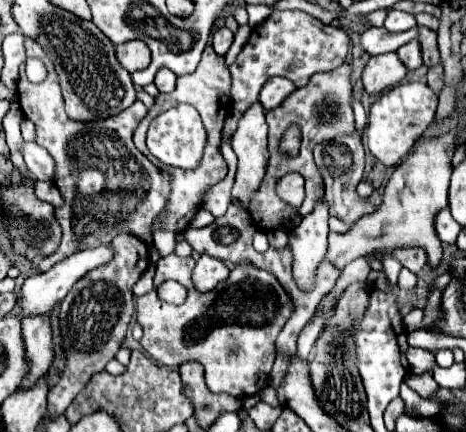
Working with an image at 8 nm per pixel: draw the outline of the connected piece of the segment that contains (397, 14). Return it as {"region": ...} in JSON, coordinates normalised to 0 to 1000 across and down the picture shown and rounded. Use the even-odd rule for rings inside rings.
{"region":[[[835,21],[830,44],[826,44],[826,67],[856,76],[856,72],[878,72],[886,63],[895,63],[895,49],[882,30],[856,25],[856,21]]]}

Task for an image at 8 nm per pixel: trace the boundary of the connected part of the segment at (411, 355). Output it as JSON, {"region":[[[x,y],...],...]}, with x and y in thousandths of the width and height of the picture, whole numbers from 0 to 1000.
{"region":[[[878,803],[873,808],[873,836],[882,845],[886,863],[908,863],[908,859],[929,859],[933,854],[933,822],[916,808],[899,808],[899,803]]]}

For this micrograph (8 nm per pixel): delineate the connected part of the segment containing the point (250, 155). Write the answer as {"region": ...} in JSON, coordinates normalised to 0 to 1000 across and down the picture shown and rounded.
{"region":[[[556,234],[543,238],[513,275],[513,294],[496,336],[513,368],[500,428],[500,465],[534,465],[539,442],[547,442],[569,405],[577,368],[569,252],[556,243]]]}

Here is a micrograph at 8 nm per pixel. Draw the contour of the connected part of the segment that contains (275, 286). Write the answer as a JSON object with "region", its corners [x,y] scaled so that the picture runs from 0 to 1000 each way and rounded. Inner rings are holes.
{"region":[[[358,590],[337,609],[337,632],[333,632],[333,674],[294,688],[290,715],[294,715],[294,743],[307,752],[307,780],[303,799],[307,808],[345,845],[358,850],[384,850],[388,840],[414,831],[427,836],[440,850],[440,882],[444,896],[457,910],[491,910],[509,924],[526,924],[539,914],[556,910],[556,882],[569,882],[573,868],[582,863],[582,850],[590,840],[590,785],[616,738],[629,729],[633,706],[612,669],[603,669],[603,655],[590,646],[582,627],[556,623],[543,609],[517,609],[509,613],[496,637],[474,650],[457,674],[431,678],[418,669],[410,646],[421,613],[414,595],[380,595],[380,590]],[[358,646],[376,646],[388,660],[401,664],[401,697],[393,706],[367,706],[341,692],[337,664],[354,655]],[[509,803],[509,822],[496,813]]]}

